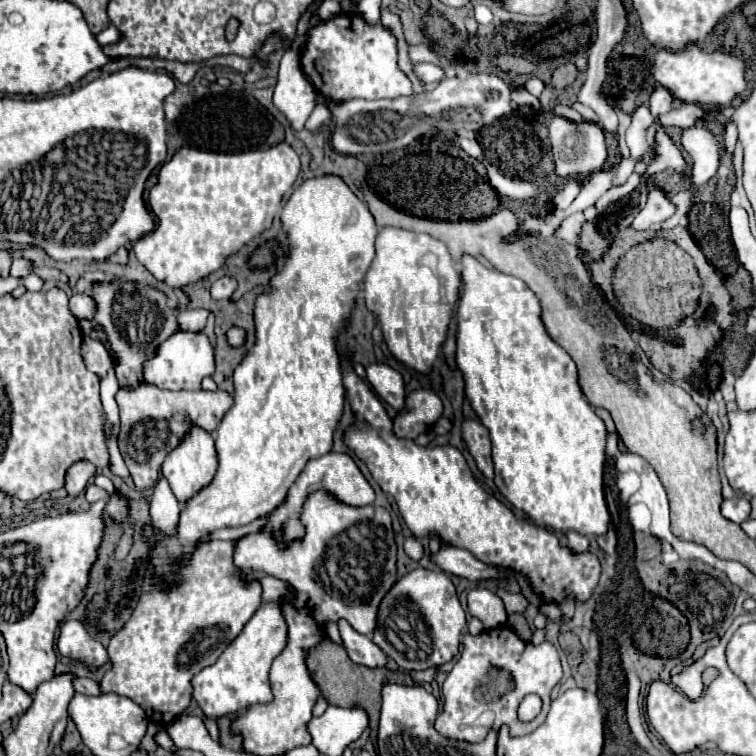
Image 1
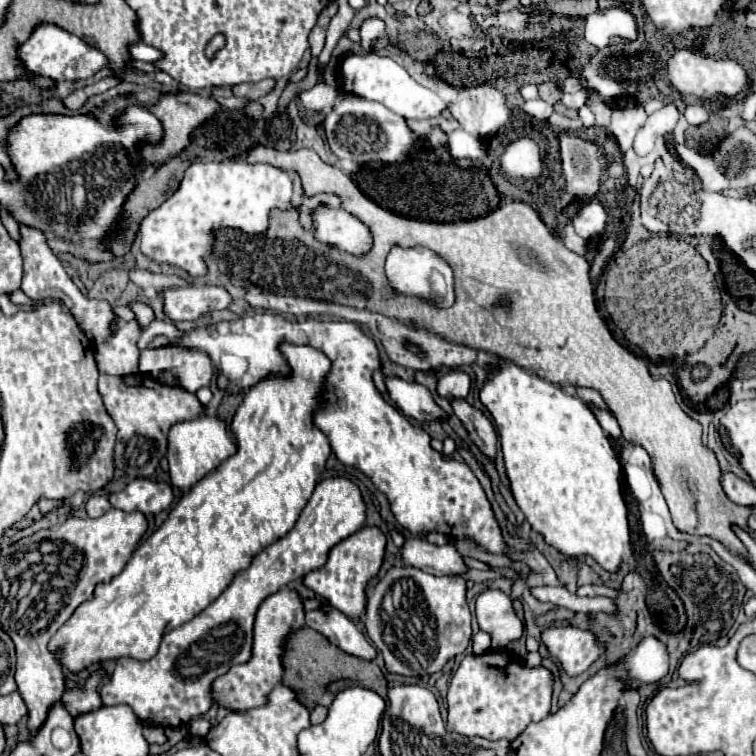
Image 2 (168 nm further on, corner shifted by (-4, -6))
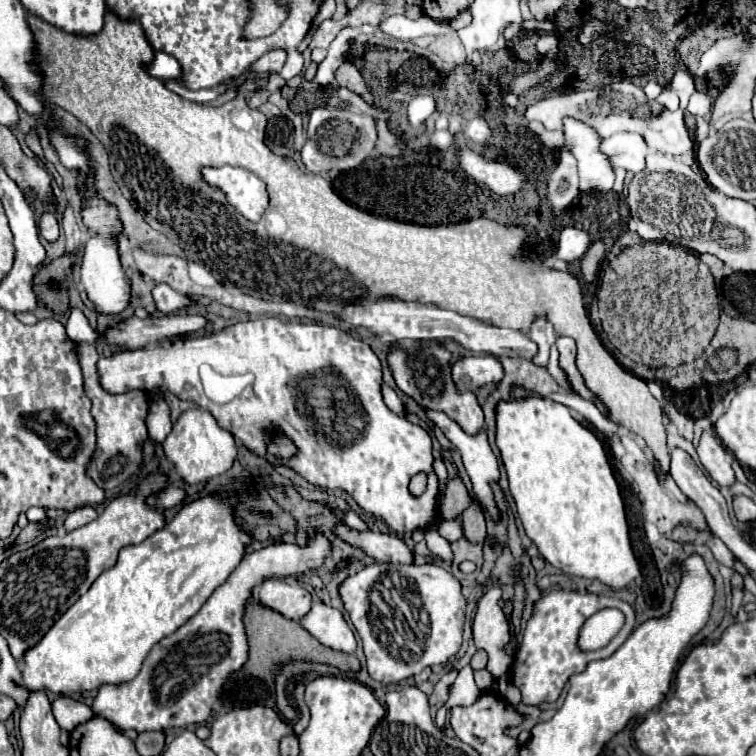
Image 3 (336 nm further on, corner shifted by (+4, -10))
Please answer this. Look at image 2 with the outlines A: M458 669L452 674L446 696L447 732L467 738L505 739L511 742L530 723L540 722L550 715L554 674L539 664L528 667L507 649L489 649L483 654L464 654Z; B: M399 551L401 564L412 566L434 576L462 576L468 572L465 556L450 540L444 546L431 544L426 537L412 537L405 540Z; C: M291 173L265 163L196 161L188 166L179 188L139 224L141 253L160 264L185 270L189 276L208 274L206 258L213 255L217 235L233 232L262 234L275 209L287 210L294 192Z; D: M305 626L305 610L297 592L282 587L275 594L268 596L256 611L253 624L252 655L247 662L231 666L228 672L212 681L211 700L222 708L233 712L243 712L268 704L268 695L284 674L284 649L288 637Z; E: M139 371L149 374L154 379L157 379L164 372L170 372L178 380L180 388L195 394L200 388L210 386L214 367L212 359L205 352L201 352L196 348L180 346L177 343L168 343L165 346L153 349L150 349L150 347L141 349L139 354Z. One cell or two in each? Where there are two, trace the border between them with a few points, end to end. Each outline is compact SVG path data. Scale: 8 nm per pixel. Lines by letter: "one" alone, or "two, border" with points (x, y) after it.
A: one
B: one
C: one
D: one
E: one

